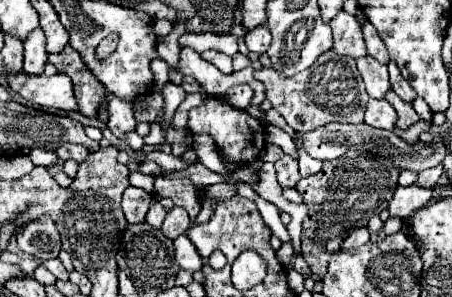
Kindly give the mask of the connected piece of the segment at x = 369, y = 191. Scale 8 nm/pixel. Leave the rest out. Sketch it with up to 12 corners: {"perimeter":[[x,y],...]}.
{"perimeter":[[347,155],[297,183],[301,255],[325,277],[351,231],[387,209],[399,171]]}

